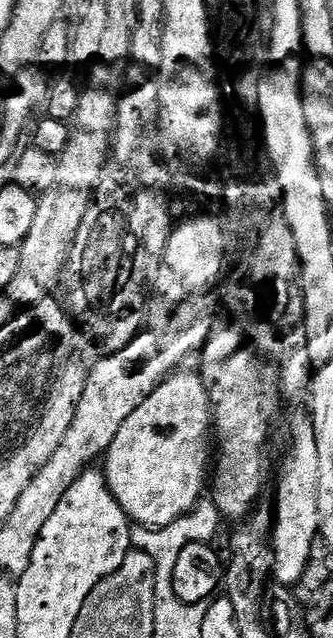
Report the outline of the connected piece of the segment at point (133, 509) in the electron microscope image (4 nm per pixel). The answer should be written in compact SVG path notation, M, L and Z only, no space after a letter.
M181 370L164 380L119 426L115 442L103 457L105 481L113 497L123 506L134 525L162 528L187 514L202 499L207 488L207 469L211 464L211 409L209 395L196 371Z

